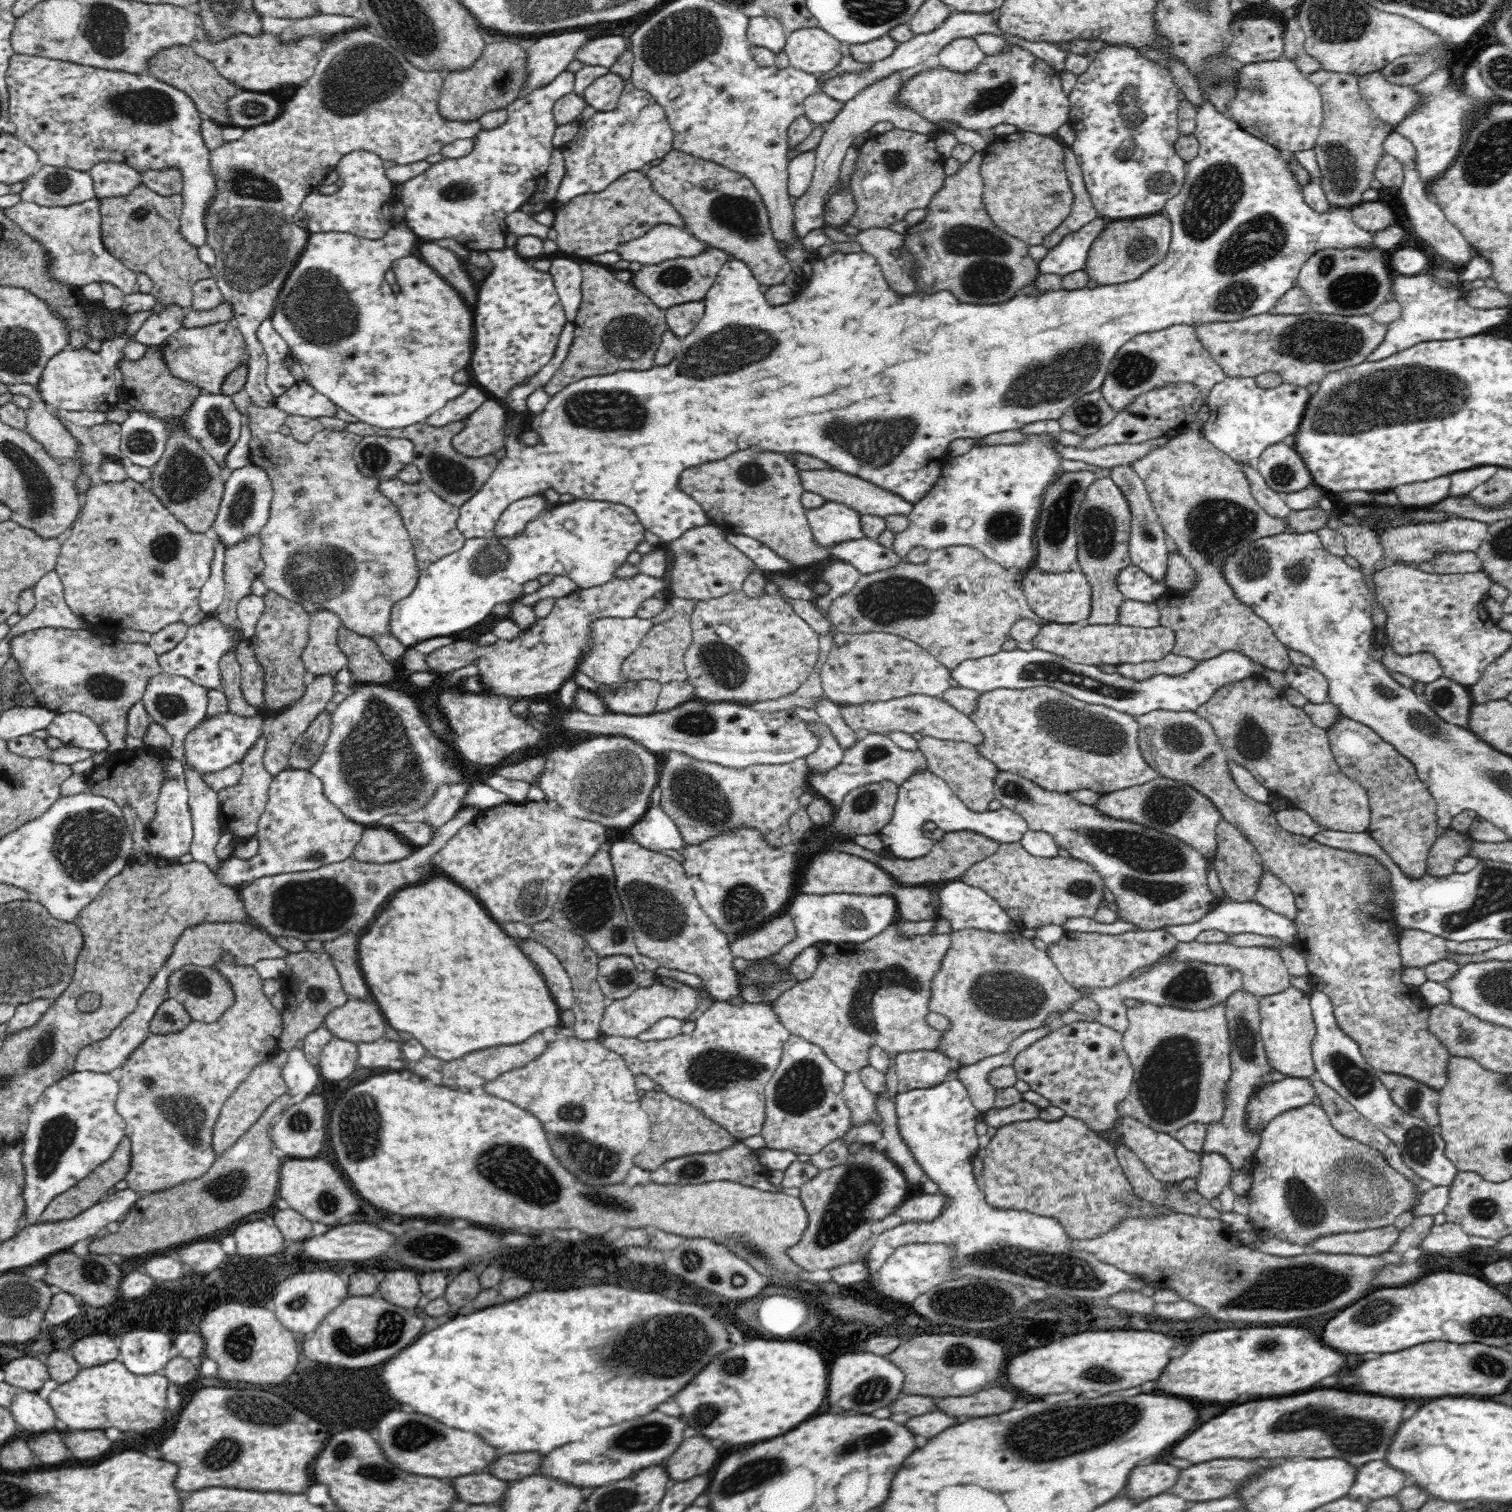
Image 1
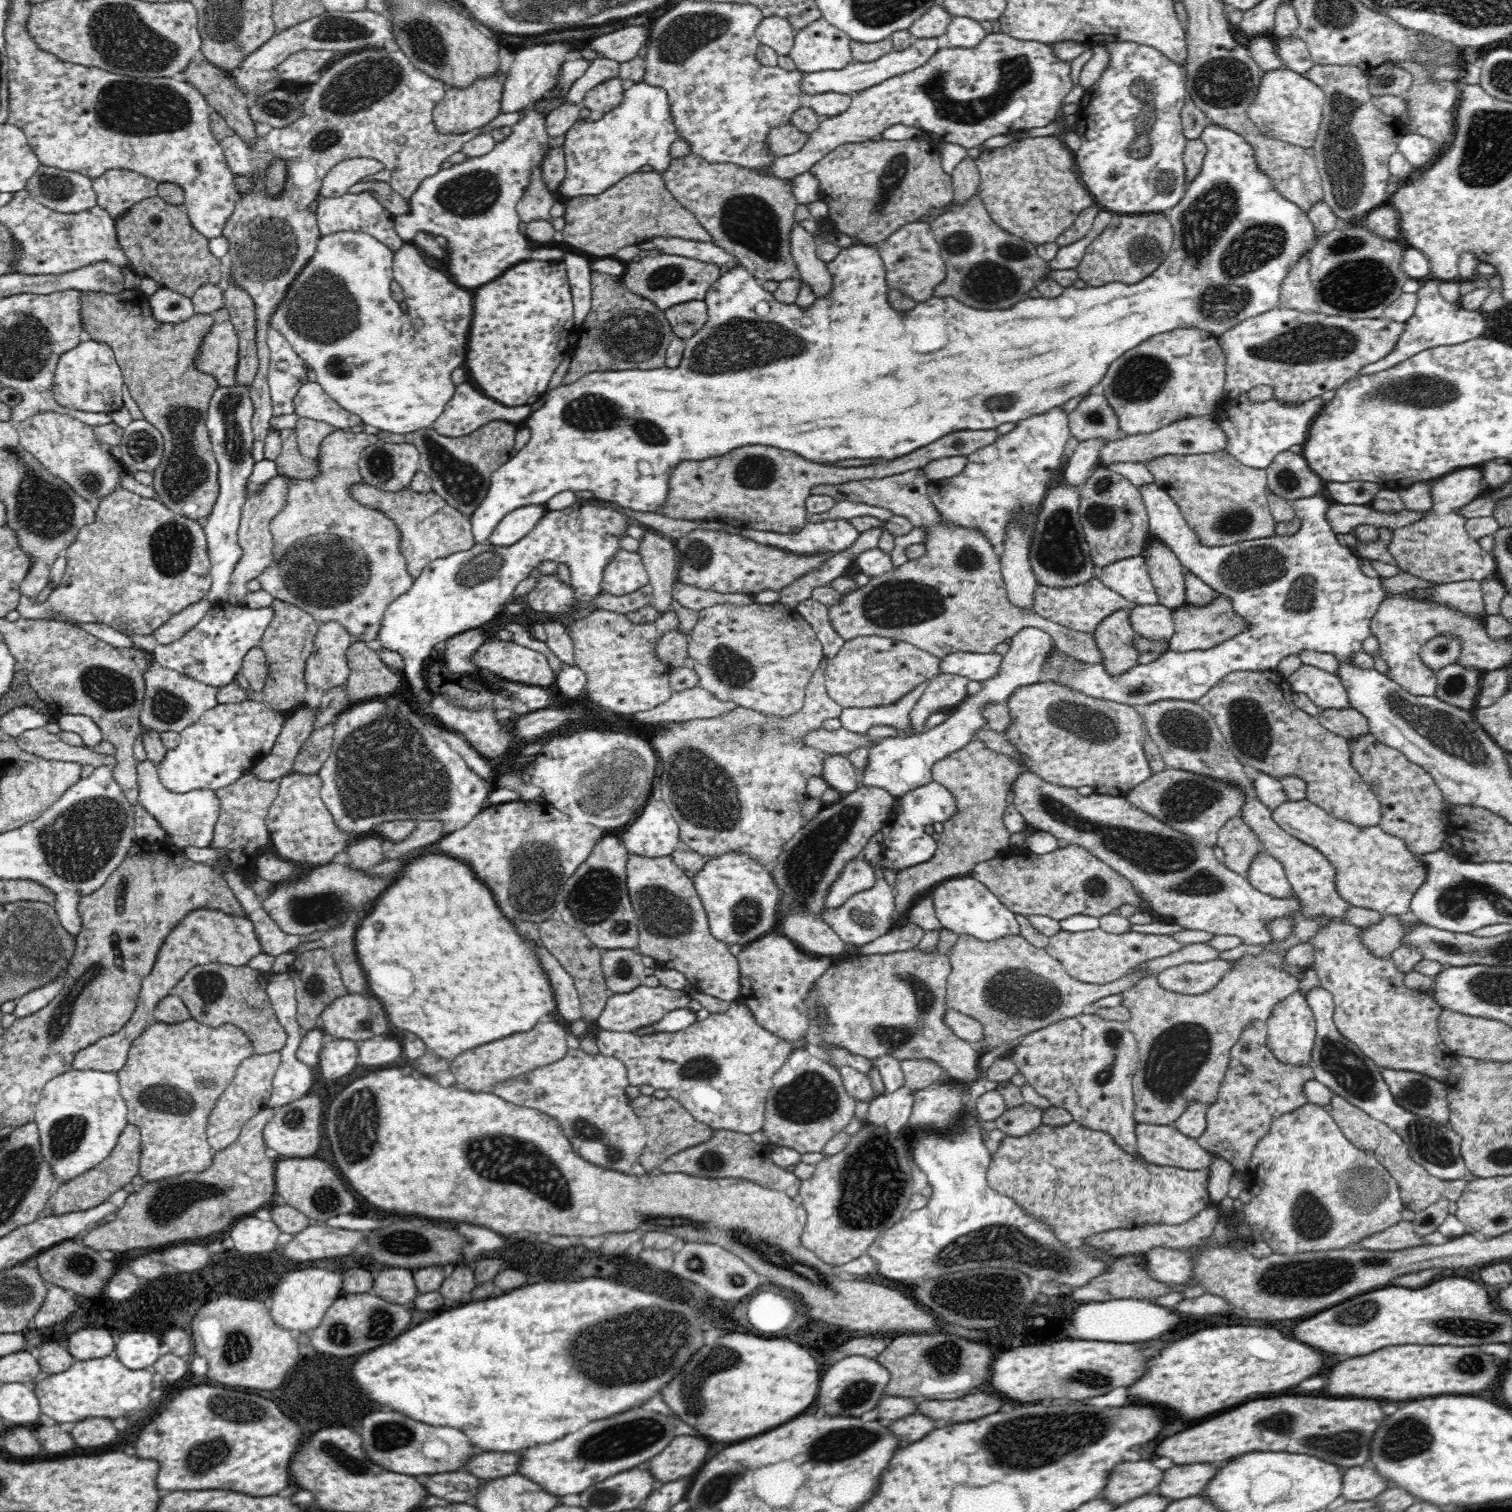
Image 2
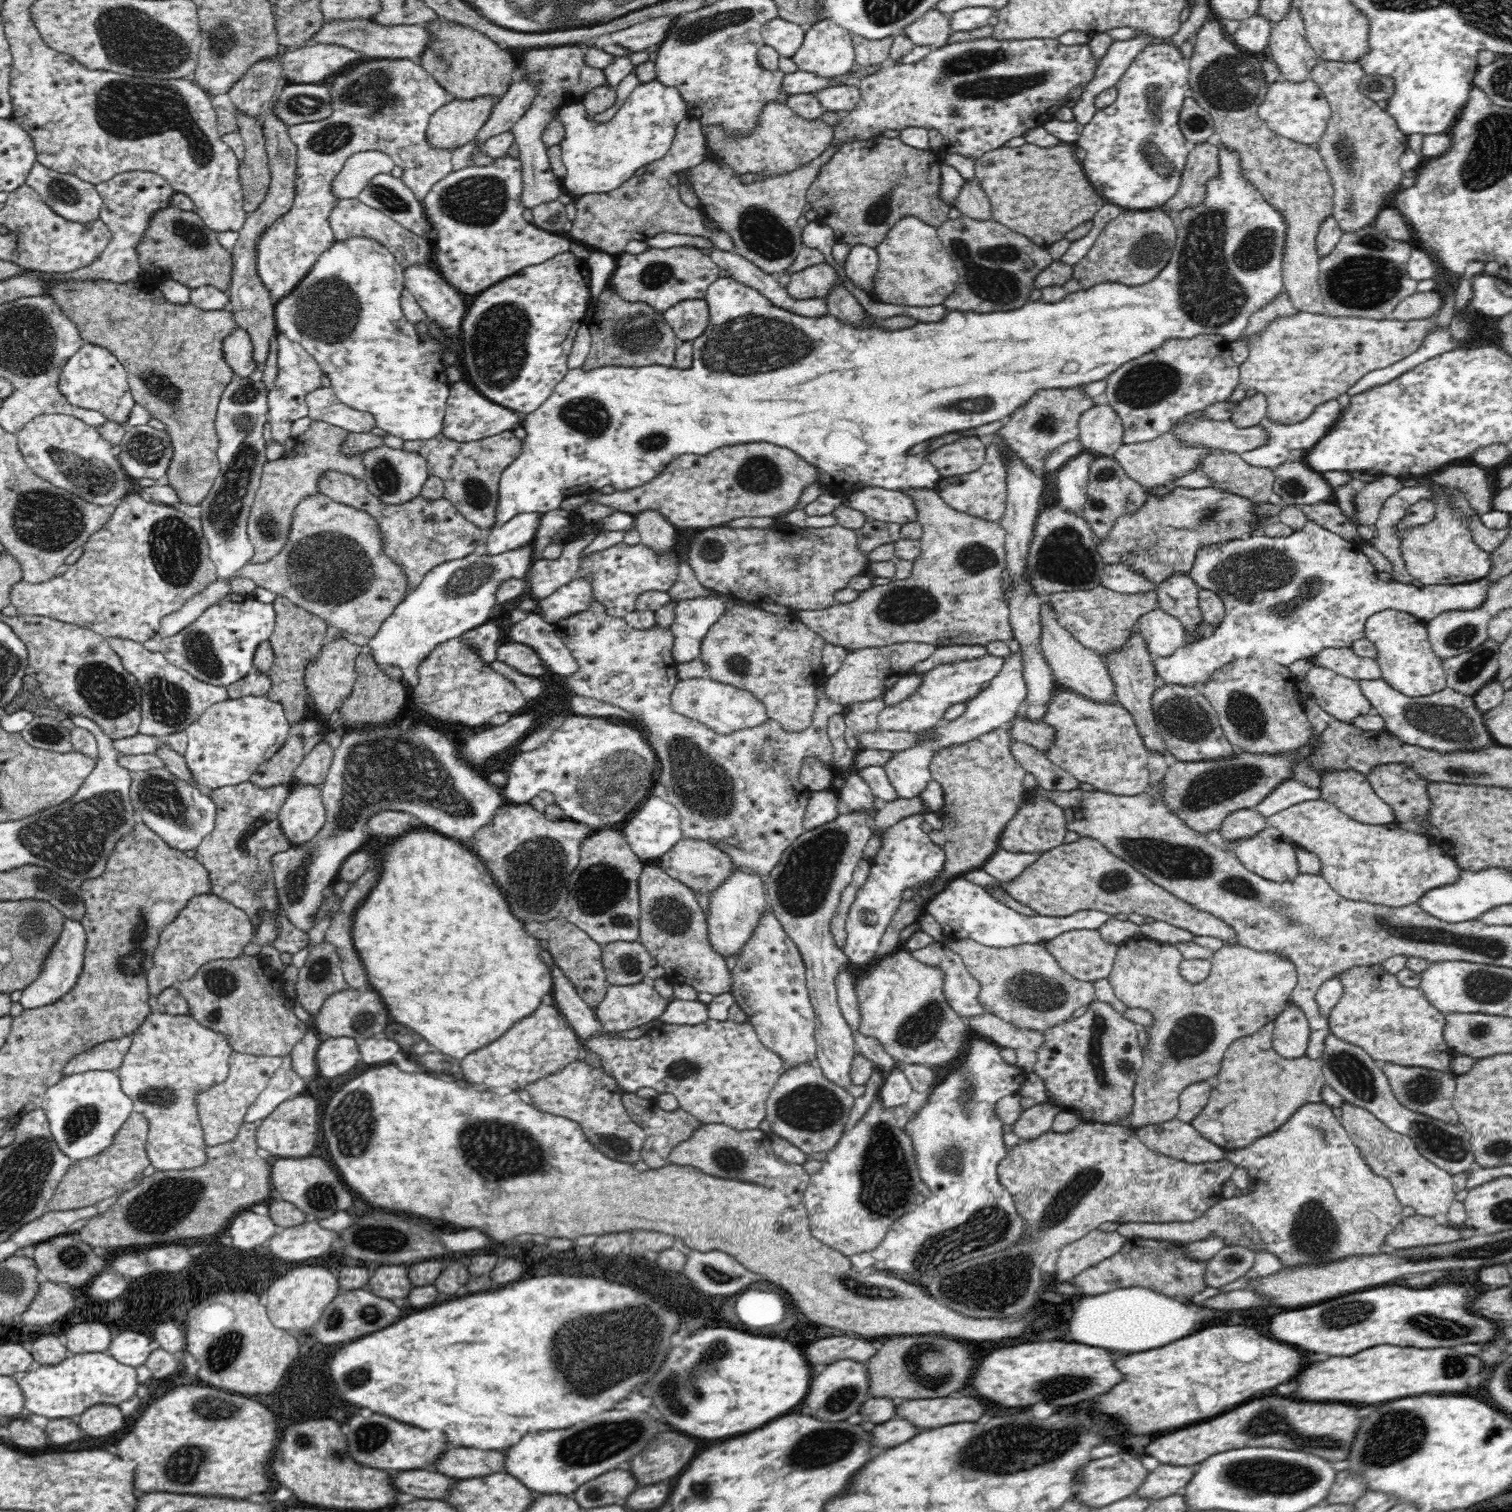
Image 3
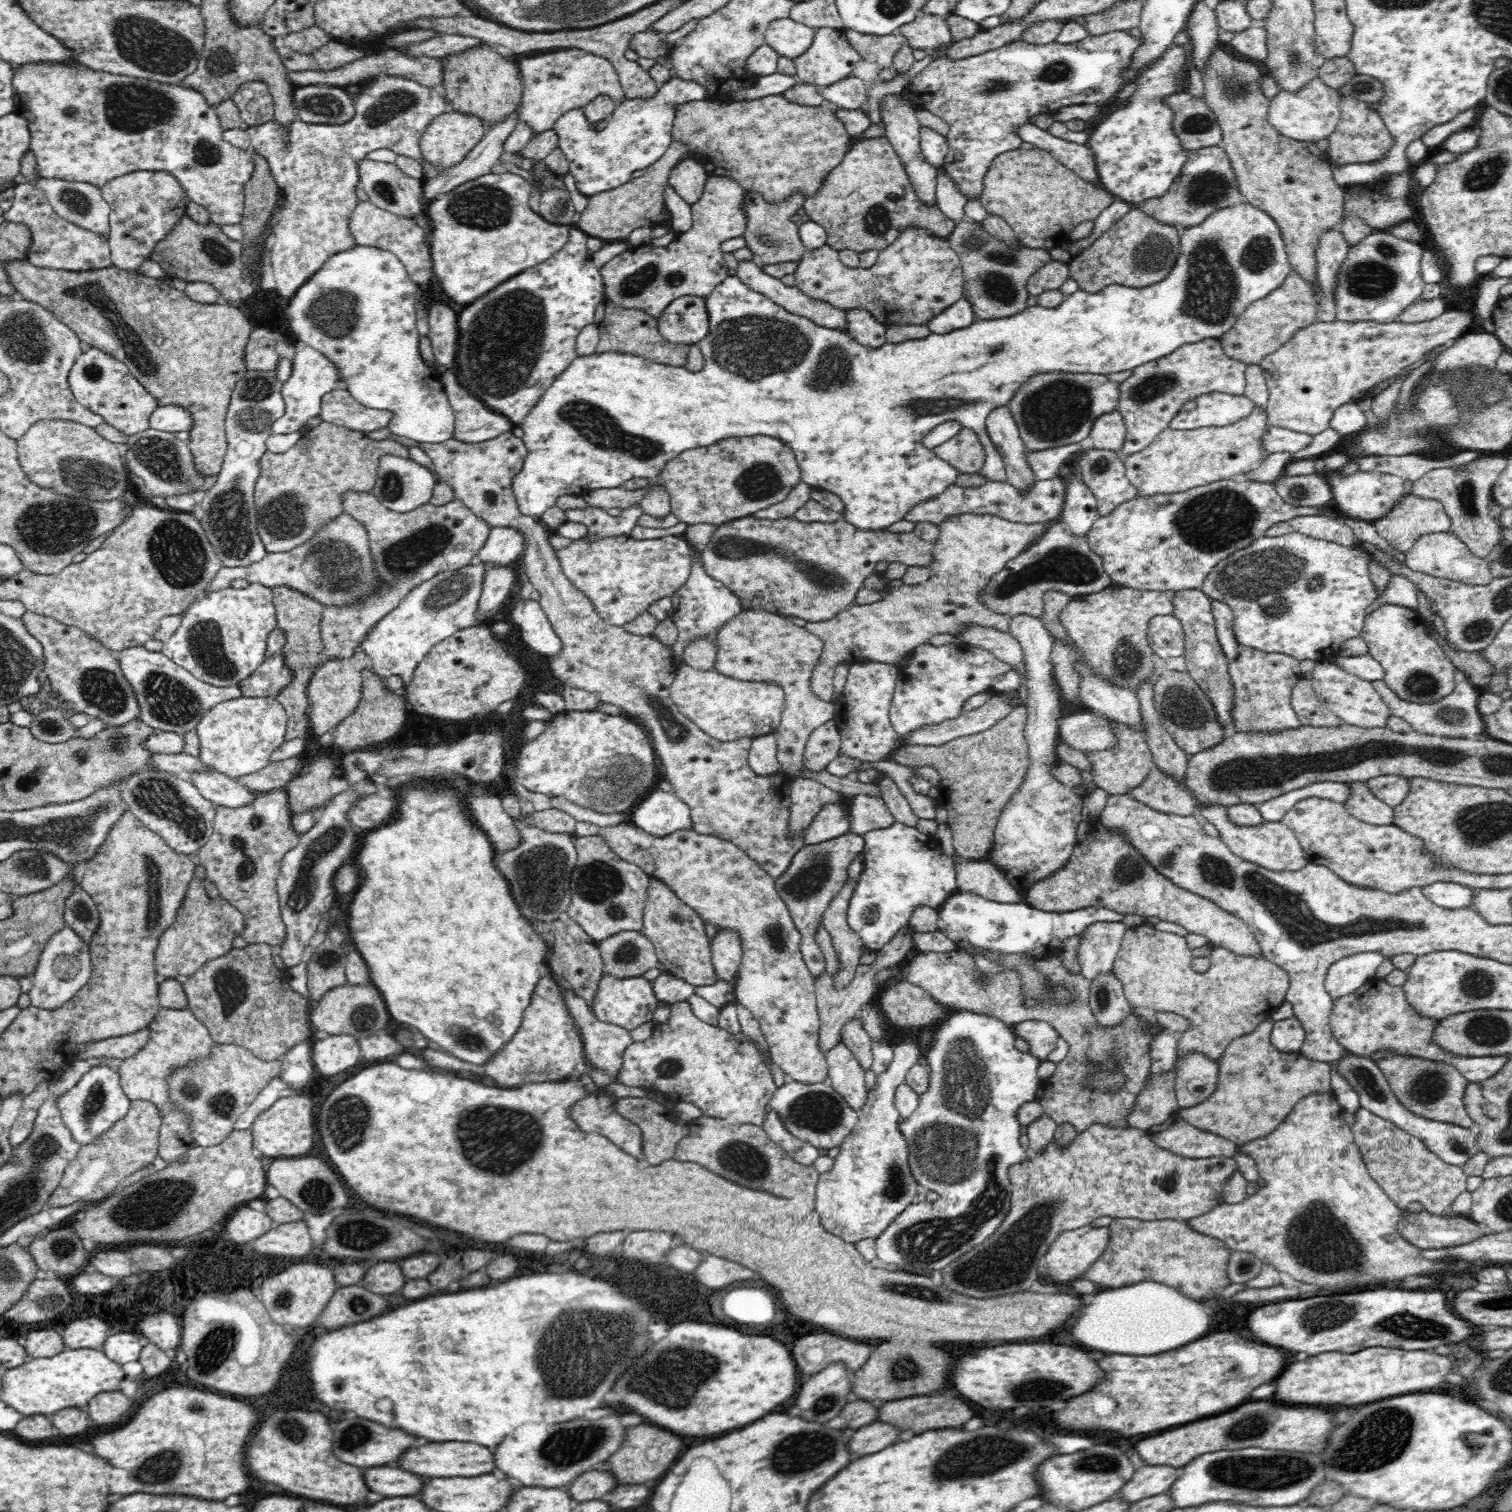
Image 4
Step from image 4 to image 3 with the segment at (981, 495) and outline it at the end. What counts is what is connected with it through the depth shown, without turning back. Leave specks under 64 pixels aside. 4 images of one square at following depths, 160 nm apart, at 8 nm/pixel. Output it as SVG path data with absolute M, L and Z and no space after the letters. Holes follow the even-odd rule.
M880 488L857 489L843 495L843 505L862 512L867 518L902 526L918 522L918 509L912 495Z

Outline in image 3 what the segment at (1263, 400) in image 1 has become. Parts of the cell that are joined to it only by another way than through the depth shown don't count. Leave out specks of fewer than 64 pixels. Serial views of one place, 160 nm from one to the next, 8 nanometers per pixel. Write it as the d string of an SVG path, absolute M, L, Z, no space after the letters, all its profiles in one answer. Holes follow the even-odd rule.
M1334 399L1317 406L1304 422L1291 425L1280 425L1264 417L1259 425L1265 426L1265 429L1271 434L1271 441L1268 441L1267 445L1258 447L1250 452L1244 452L1240 456L1247 464L1259 468L1274 469L1280 467L1288 461L1287 456L1291 450L1310 450L1321 438L1324 438L1327 432L1340 420L1343 408L1340 402Z

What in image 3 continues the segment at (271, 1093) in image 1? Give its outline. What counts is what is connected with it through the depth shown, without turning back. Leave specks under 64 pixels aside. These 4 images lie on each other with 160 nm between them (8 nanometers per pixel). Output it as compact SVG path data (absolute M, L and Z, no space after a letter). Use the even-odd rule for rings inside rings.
M233 1051L230 1054L228 1076L224 1082L216 1082L195 1096L196 1110L204 1132L206 1146L223 1145L236 1138L248 1106L252 1106L258 1094L266 1088L270 1077L278 1072L282 1057L256 1056Z

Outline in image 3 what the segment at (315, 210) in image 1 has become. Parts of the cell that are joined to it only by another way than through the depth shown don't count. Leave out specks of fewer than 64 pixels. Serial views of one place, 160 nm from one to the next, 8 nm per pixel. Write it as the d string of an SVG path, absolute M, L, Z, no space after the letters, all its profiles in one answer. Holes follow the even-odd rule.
M359 198L340 199L336 208L330 213L329 221L336 240L343 241L347 238L366 237L379 242L392 252L404 270L414 265L427 265L428 257L434 249L432 240L418 236L399 222L390 219L382 211L364 204Z

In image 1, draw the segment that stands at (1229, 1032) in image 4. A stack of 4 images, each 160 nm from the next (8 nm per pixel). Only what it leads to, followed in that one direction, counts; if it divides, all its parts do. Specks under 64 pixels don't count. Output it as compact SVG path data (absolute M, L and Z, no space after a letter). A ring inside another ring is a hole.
M1140 1001L1136 1006L1127 1008L1128 1028L1123 1032L1123 1047L1128 1053L1134 1067L1133 1081L1128 1096L1119 1104L1119 1113L1122 1117L1130 1117L1138 1122L1158 1130L1174 1135L1175 1132L1188 1122L1218 1122L1224 1114L1224 1084L1228 1082L1231 1075L1231 1040L1226 1015L1226 1001L1208 1006L1202 1010L1188 1010L1187 1008L1178 1008L1176 1006L1160 1006L1150 1002Z

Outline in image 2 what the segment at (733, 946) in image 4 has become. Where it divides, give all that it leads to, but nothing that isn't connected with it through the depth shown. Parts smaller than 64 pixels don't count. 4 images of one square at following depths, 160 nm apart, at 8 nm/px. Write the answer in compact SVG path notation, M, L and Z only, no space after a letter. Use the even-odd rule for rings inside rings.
M728 853L711 858L693 877L693 885L702 901L710 933L726 945L746 946L772 931L780 891L768 866L760 865L748 855Z

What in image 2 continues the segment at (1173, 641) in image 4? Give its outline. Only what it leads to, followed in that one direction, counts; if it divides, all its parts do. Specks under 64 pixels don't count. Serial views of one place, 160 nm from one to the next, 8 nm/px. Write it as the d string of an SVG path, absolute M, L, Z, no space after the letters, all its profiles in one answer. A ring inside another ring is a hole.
M1138 605L1129 612L1135 634L1150 641L1158 641L1169 648L1169 640L1175 633L1173 612L1164 605Z

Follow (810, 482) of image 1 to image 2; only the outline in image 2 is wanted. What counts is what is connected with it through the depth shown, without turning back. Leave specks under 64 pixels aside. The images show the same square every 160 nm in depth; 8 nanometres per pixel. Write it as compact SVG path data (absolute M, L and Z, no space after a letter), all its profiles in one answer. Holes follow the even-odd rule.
M922 469L910 470L903 474L896 474L876 480L862 482L848 482L842 486L816 486L811 495L830 495L832 499L863 502L872 506L881 506L892 511L894 515L904 516L914 527L924 530L925 552L920 558L893 568L886 574L872 577L867 586L844 595L840 602L828 607L828 619L845 641L859 636L881 636L903 640L937 656L939 659L956 650L972 651L976 654L988 654L1004 640L1018 634L1026 627L1036 627L1047 632L1053 640L1056 650L1070 655L1083 663L1100 665L1102 653L1098 648L1095 636L1088 633L1076 632L1055 622L1050 622L1036 611L1018 609L1007 598L1005 583L1001 571L1000 554L995 551L993 544L986 535L978 529L952 525L944 521L944 517L930 500L930 482Z

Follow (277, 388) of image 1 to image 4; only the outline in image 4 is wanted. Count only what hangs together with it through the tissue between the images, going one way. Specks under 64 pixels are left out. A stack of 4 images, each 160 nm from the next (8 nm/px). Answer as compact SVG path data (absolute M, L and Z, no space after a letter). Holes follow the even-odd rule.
M295 343L292 350L293 369L290 378L282 385L281 393L286 403L282 417L272 423L271 434L290 434L300 430L300 426L318 416L321 412L322 399L329 392L338 389L341 380L339 368L320 350L306 343Z

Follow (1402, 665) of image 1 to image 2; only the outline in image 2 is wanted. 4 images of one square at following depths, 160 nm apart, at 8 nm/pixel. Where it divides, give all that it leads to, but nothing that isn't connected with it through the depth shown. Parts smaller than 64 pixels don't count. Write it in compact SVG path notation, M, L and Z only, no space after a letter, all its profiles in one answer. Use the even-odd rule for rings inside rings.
M1451 632L1436 634L1422 645L1420 658L1428 668L1437 671L1448 664L1457 662L1464 648L1464 637L1455 636Z

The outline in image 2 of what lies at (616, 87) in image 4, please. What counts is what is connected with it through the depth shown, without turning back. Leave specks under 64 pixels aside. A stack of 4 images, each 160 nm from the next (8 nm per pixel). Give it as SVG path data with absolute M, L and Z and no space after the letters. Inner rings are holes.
M542 160L536 166L532 166L530 182L524 190L524 195L517 202L517 210L522 222L550 218L550 208L556 202L553 192L546 186L546 181L543 179L541 164Z

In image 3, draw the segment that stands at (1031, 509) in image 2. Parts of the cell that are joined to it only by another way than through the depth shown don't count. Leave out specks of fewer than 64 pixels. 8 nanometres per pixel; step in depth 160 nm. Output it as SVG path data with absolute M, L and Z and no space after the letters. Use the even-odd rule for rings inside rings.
M1082 385L1038 390L1022 406L1018 406L1010 416L1001 419L1004 426L999 430L1011 445L1010 451L1016 451L1032 471L1043 476L1046 471L1046 458L1058 446L1078 438L1079 418L1094 405L1096 405L1094 399L1086 394ZM992 436L987 440L986 462L979 470L969 474L957 475L954 477L942 477L942 482L936 486L936 491L943 501L956 511L982 518L984 520L998 522L1005 512L1006 498L1006 478L1007 471L1003 454L1006 447L999 446L998 437Z

